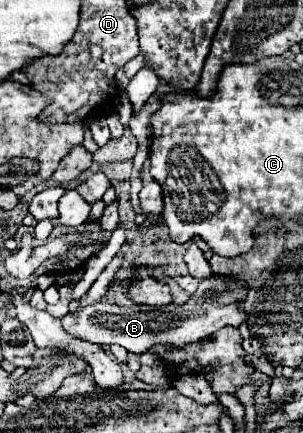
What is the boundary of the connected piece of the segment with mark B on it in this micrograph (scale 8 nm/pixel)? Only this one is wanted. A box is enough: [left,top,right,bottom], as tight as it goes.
[62,276,246,354]

